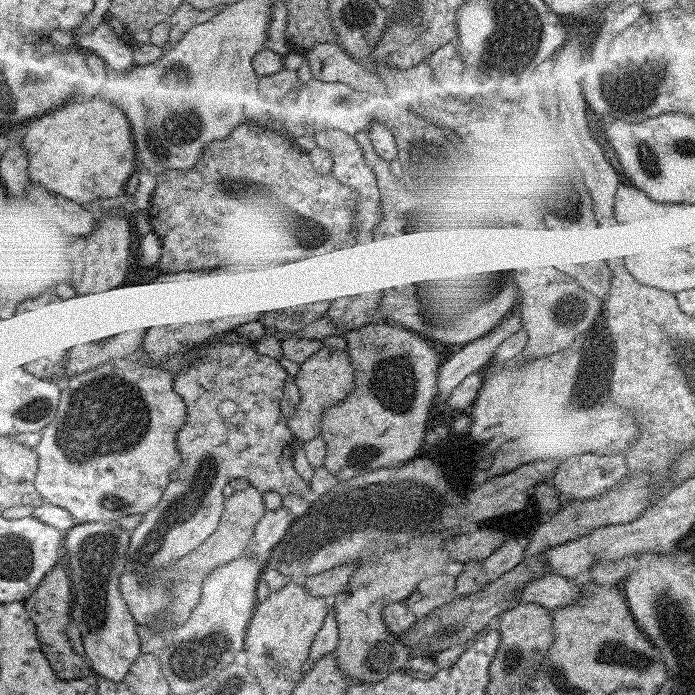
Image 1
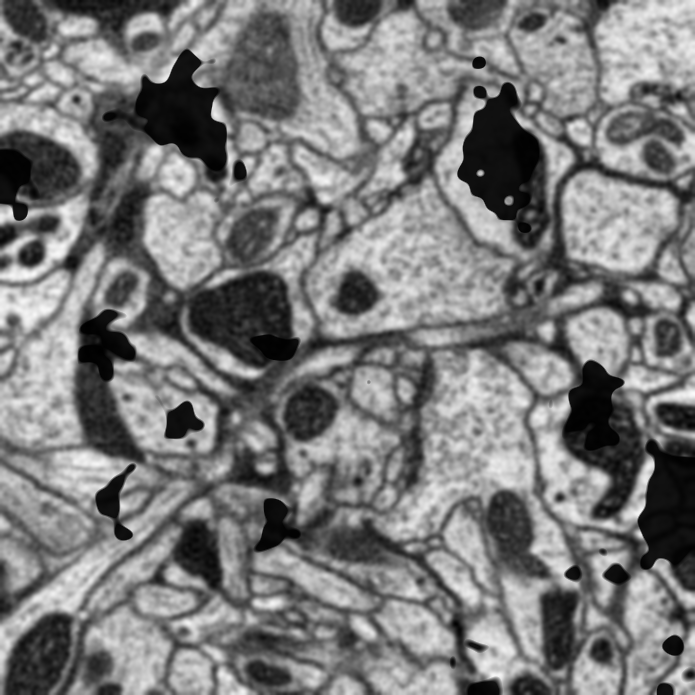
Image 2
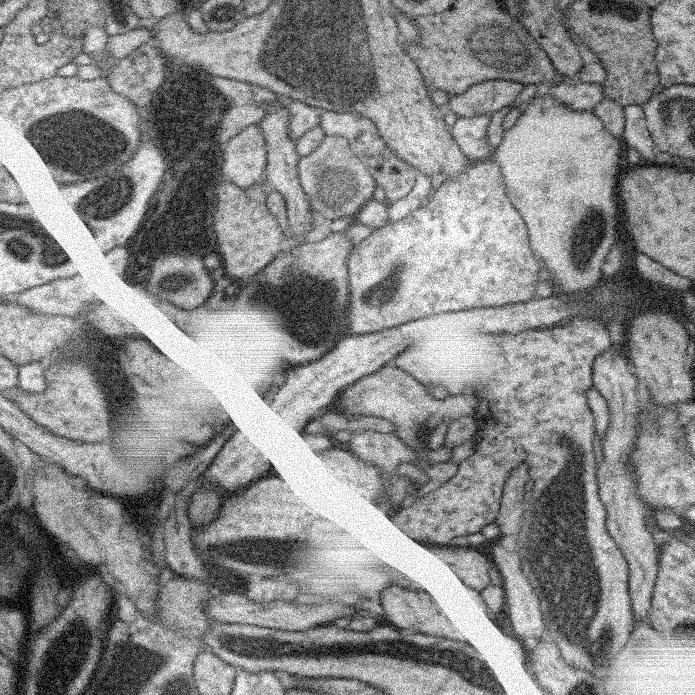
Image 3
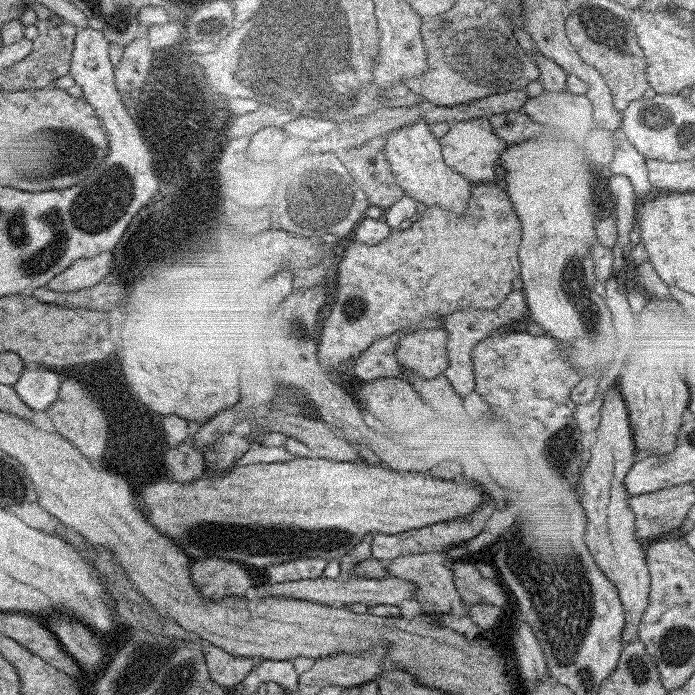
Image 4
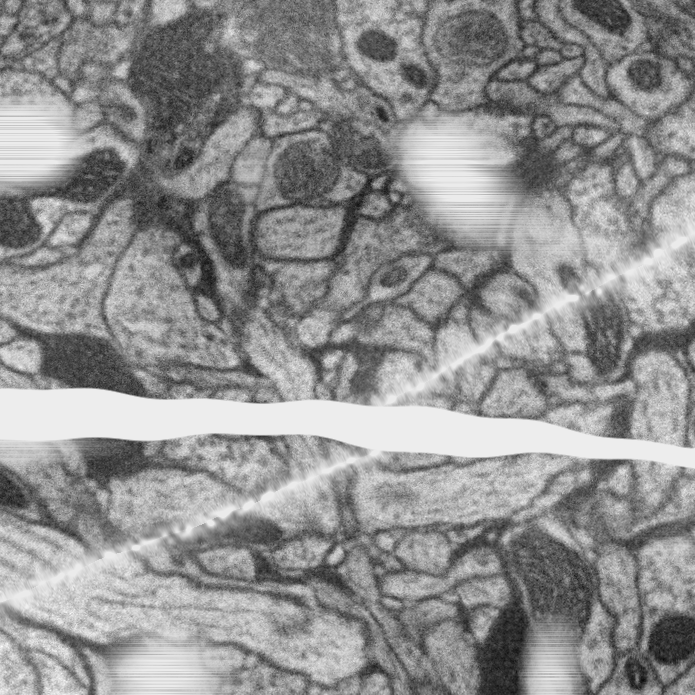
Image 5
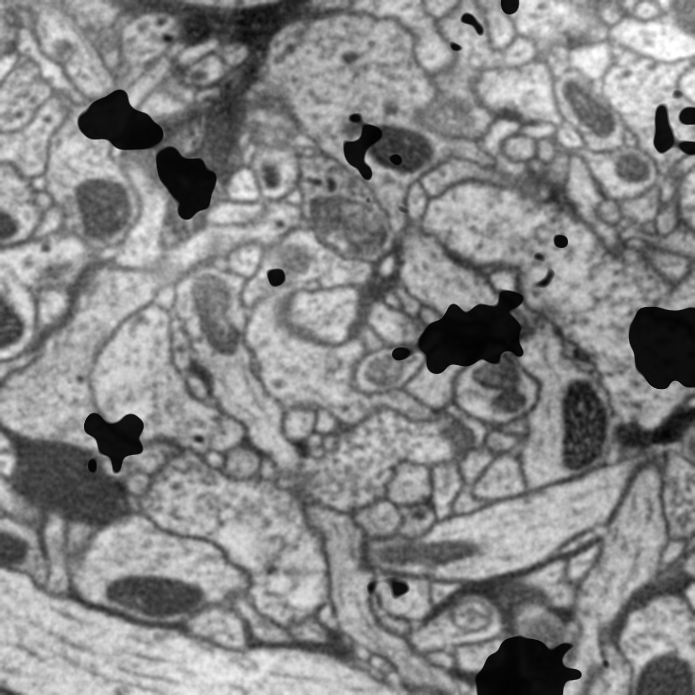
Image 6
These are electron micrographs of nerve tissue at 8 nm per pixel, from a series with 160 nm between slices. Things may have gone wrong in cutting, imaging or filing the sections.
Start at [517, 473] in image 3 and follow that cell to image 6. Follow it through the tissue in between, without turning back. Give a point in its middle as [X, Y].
[503, 479]

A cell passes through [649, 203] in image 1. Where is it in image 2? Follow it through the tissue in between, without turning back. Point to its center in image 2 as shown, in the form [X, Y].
[22, 310]

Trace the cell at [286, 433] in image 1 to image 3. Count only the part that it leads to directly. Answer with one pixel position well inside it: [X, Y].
[531, 388]

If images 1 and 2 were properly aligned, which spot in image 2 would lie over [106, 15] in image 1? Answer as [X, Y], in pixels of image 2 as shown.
[587, 79]

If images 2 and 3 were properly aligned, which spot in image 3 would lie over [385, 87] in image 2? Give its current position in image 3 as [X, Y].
[443, 70]

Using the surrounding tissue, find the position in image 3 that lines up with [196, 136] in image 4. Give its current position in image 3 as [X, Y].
[212, 122]

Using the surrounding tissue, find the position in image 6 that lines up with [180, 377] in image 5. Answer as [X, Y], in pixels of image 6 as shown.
[174, 471]

